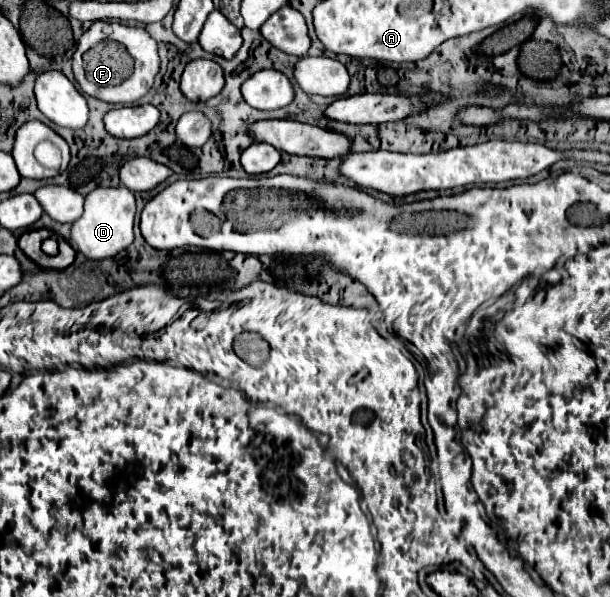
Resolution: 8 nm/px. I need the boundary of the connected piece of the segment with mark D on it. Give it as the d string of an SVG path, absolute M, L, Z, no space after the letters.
M96 187L90 195L86 195L84 215L74 221L70 245L84 253L88 259L108 259L118 251L126 249L134 241L134 215L136 215L136 199L134 191L128 187Z

